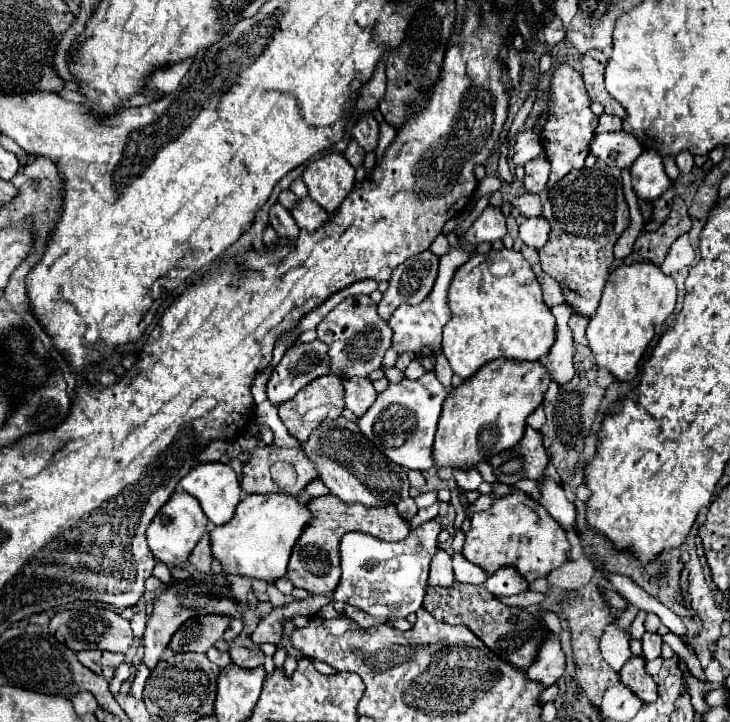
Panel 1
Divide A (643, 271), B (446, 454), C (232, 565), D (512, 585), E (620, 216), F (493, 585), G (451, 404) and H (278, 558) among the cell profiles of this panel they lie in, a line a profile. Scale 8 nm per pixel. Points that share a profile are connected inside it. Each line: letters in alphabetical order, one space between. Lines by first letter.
A
B G
C H
D F
E

